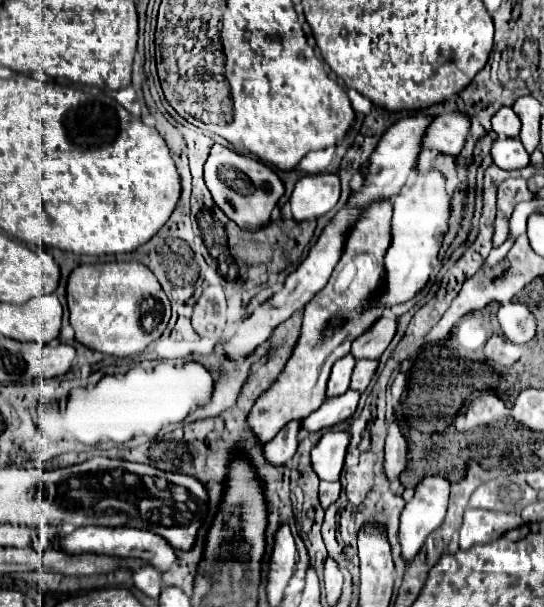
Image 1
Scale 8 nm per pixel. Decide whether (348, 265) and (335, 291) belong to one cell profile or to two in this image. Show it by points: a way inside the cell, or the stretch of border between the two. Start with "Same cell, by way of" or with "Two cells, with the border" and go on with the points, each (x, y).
Same cell, by way of (348, 278)

